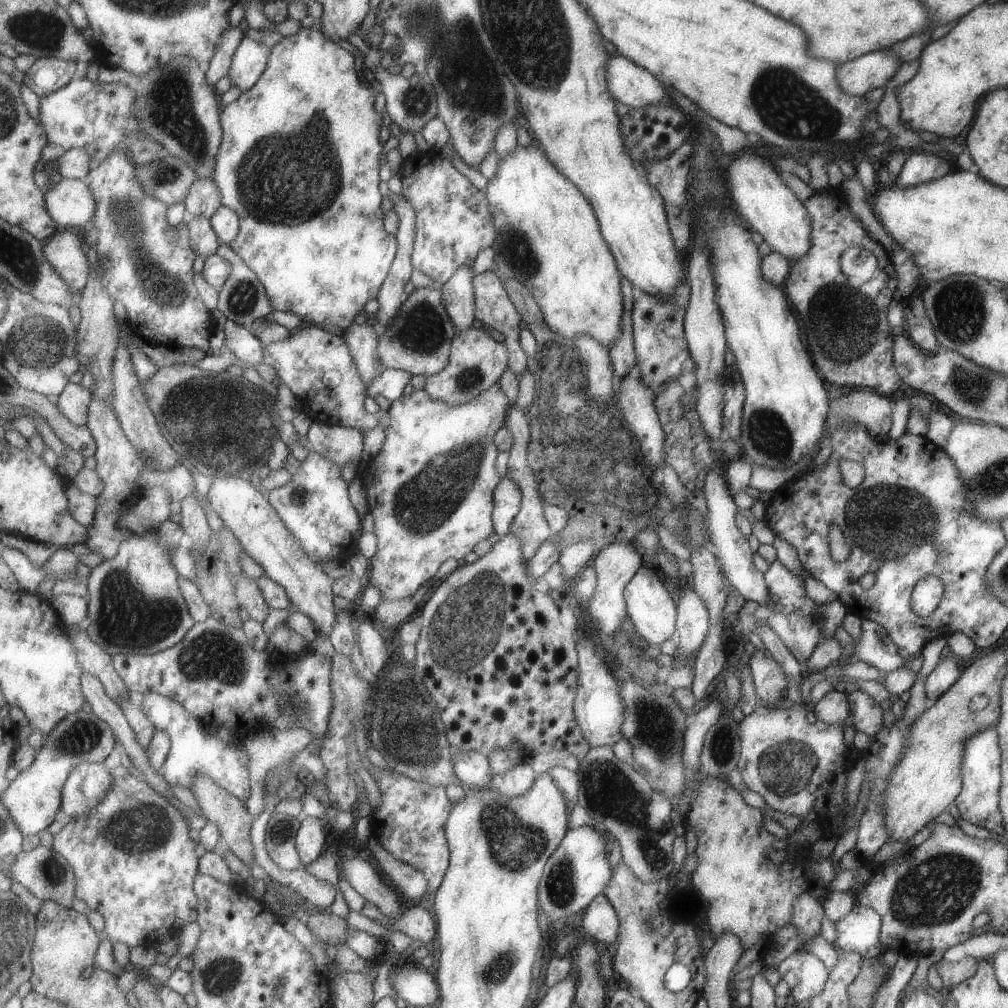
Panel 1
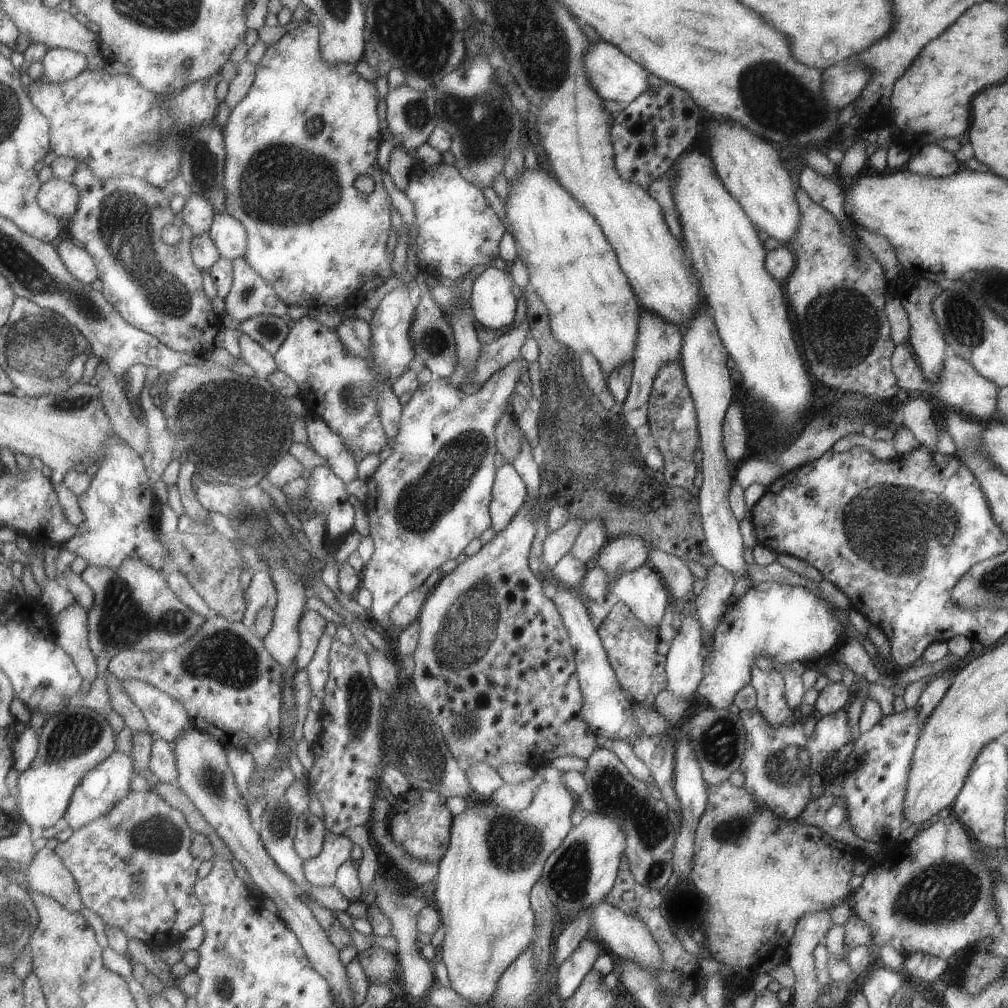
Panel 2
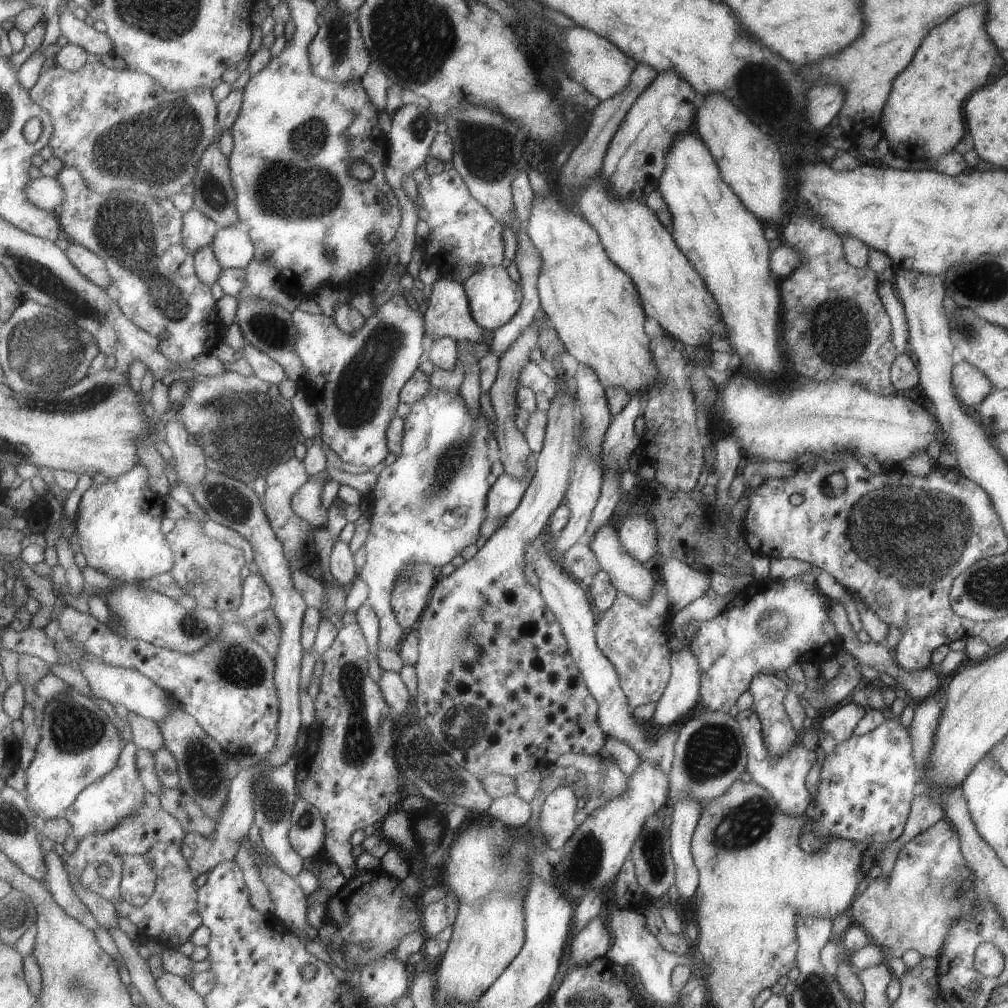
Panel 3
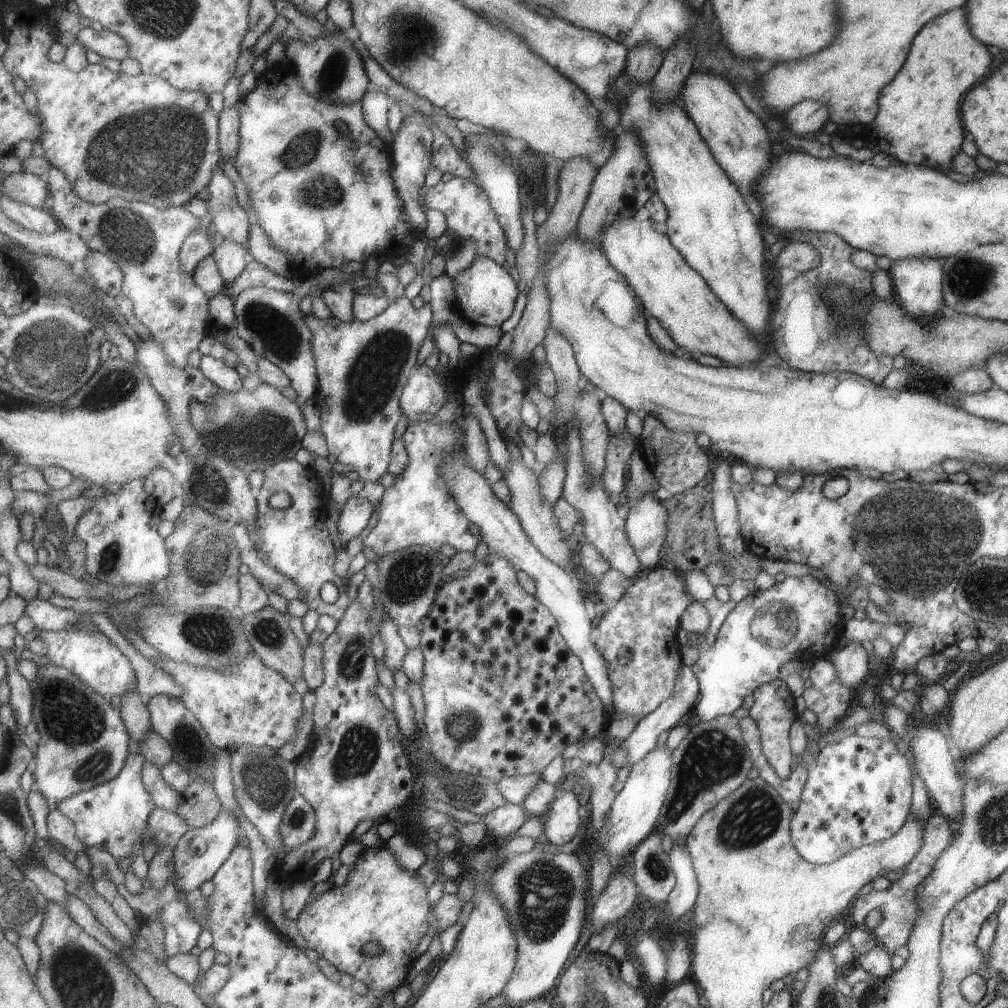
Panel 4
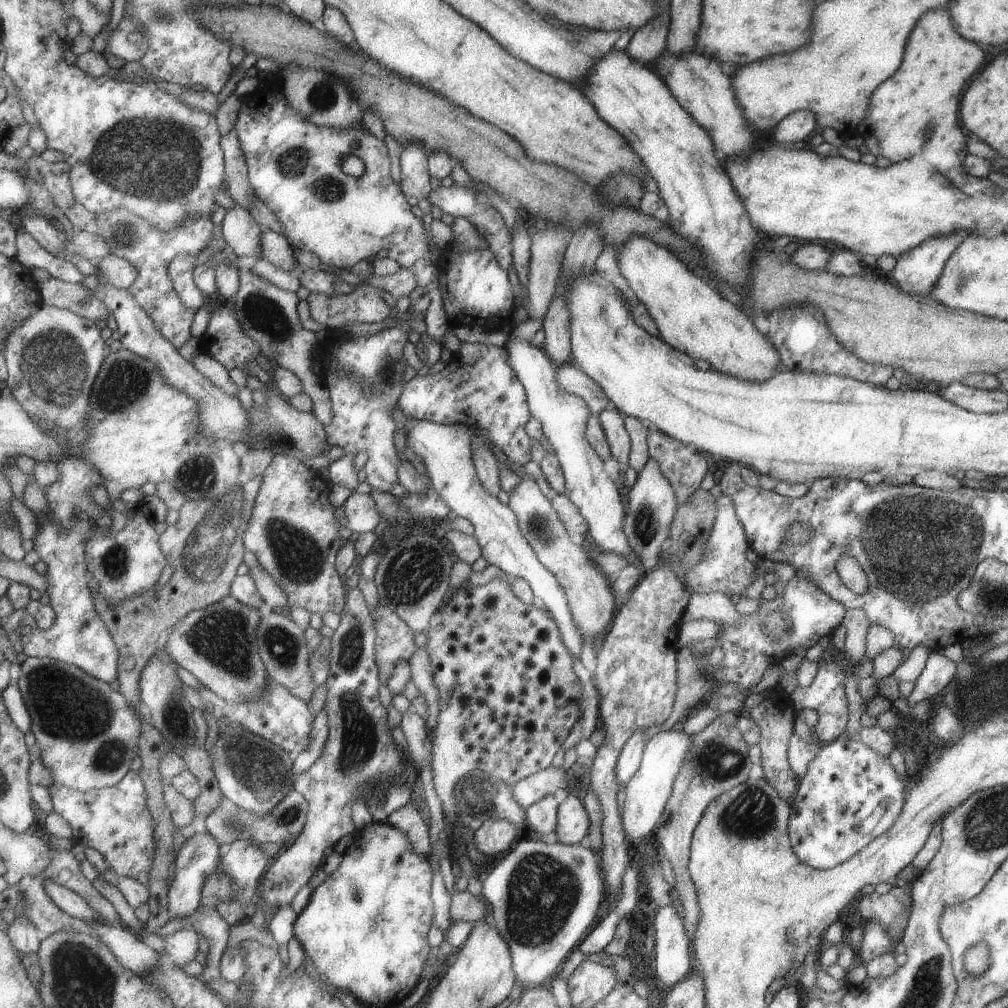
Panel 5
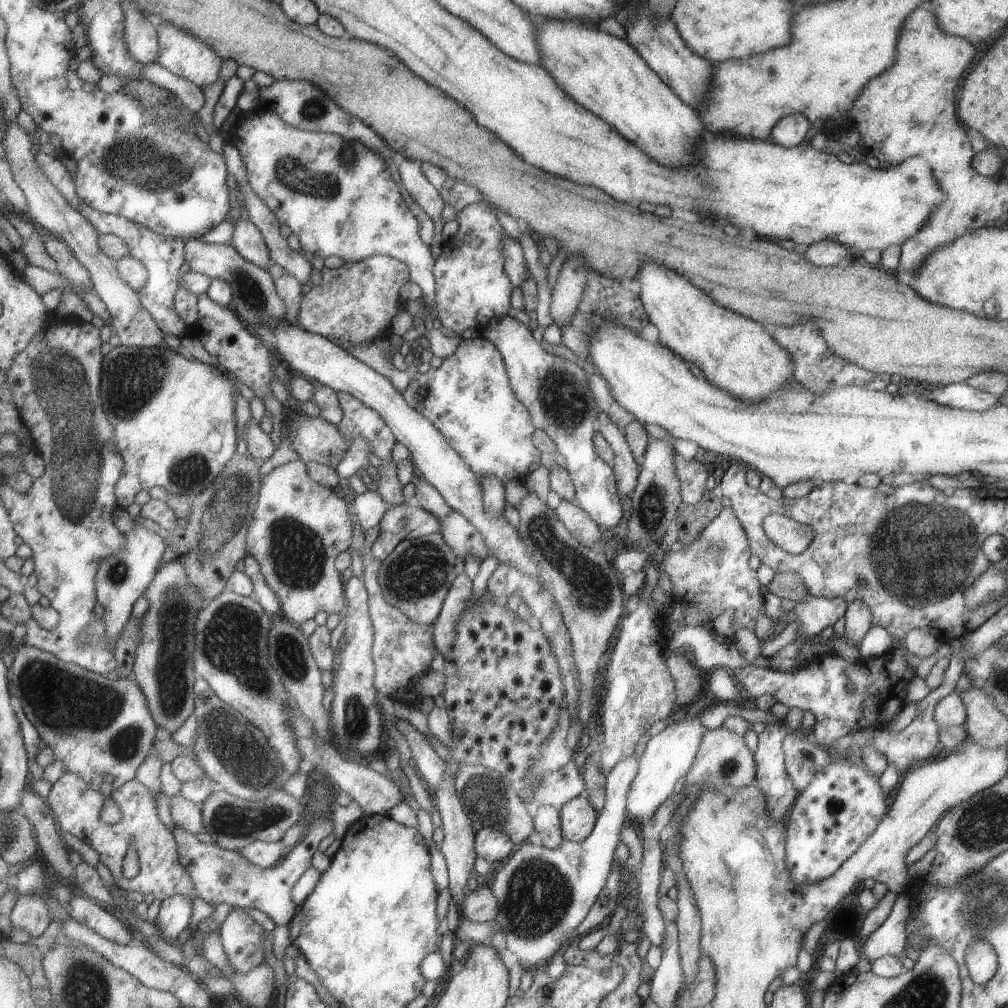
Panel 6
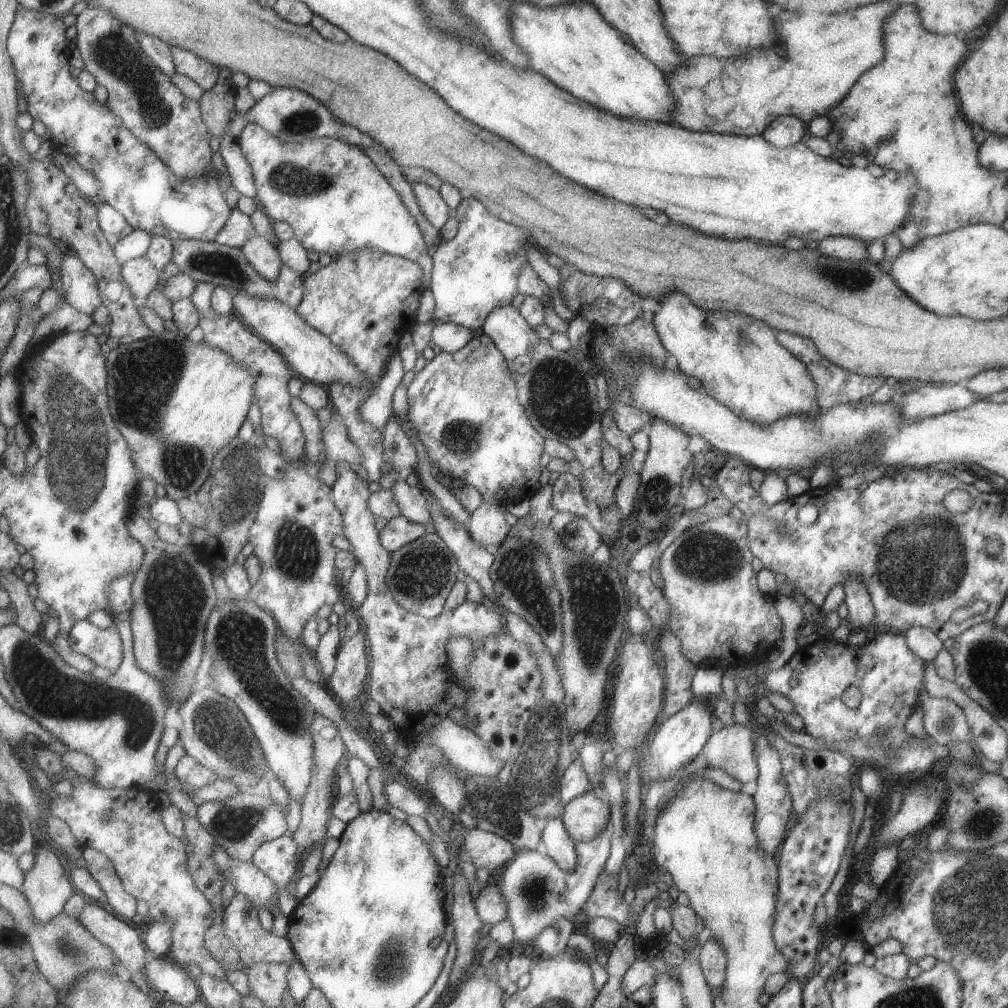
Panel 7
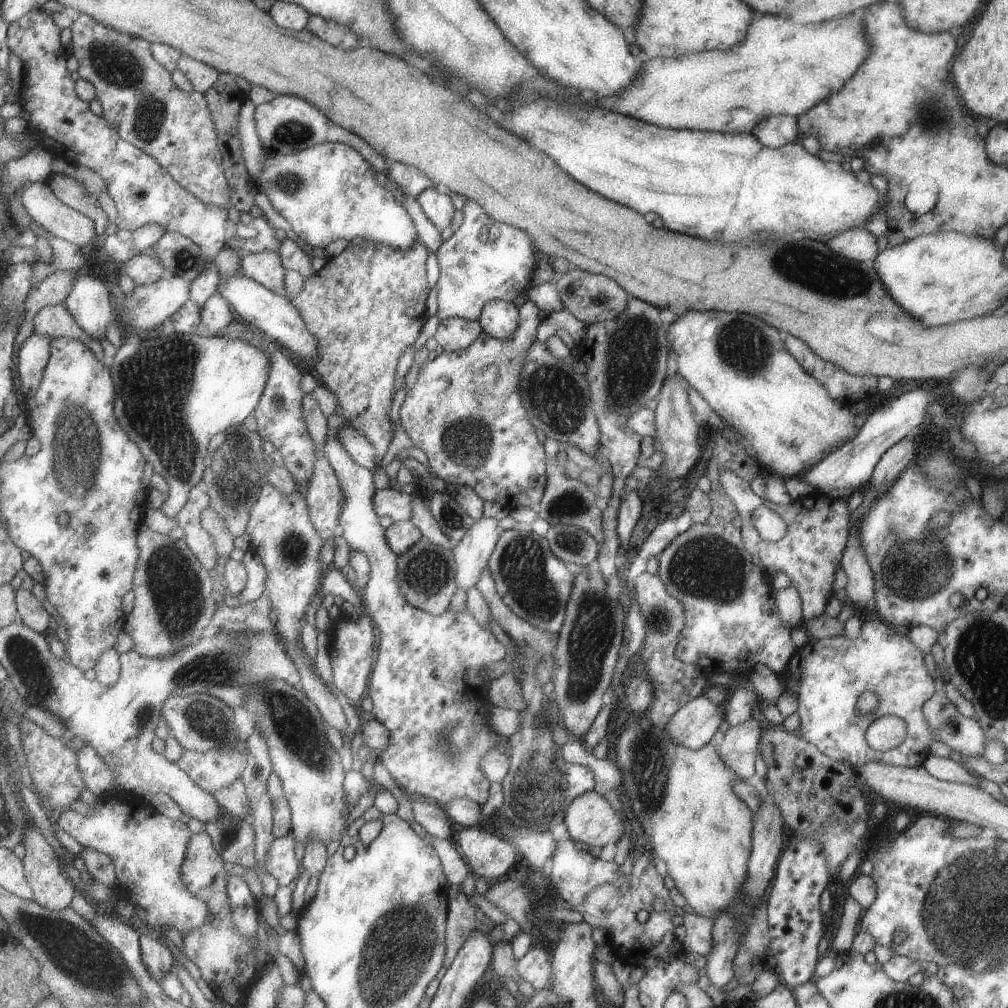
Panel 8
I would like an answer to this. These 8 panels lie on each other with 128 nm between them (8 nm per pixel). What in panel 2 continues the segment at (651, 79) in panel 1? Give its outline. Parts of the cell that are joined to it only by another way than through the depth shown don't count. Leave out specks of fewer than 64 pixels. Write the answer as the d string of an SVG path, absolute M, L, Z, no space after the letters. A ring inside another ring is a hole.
M595 40L592 46L588 48L587 55L584 56L584 72L588 84L595 89L597 94L601 95L603 100L624 102L626 105L649 89L647 81L649 73L641 68L640 64L621 52L616 45L604 40Z

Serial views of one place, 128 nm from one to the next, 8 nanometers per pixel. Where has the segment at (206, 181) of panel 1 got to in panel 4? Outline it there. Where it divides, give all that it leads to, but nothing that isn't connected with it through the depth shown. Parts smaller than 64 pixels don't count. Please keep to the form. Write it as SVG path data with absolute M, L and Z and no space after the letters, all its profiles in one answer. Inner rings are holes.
M203 225L183 243L180 250L180 268L188 275L193 275L197 270L199 263L213 255L215 248L213 248L213 238L207 232L207 226Z

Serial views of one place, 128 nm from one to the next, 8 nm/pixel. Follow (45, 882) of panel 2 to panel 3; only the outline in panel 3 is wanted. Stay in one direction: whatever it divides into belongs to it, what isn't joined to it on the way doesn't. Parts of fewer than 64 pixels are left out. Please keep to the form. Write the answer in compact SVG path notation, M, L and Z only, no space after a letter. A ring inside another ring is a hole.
M54 850L46 854L48 877L45 882L49 890L54 894L55 900L65 909L65 912L76 918L88 929L97 930L99 921L91 912L91 909L79 898L74 889L70 874L66 869L64 858Z

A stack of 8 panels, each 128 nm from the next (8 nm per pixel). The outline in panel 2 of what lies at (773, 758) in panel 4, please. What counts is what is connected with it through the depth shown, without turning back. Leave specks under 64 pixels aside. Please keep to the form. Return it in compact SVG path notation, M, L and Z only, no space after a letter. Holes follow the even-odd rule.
M753 665L750 668L749 683L756 694L754 708L761 713L769 726L780 727L795 722L792 710L789 710L784 699L784 680L779 672L765 672Z

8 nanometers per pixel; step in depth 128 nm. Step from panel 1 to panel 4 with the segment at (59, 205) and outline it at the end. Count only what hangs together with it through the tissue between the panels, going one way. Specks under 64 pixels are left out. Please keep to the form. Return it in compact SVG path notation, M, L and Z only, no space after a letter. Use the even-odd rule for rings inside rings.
M21 171L4 176L4 194L15 200L45 210L50 185L36 174Z

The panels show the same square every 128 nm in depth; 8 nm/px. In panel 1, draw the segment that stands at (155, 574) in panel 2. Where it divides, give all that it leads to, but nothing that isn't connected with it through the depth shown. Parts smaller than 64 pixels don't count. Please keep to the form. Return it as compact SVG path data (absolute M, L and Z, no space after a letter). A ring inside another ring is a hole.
M171 520L160 523L155 532L145 536L133 534L119 546L119 554L111 560L104 560L94 567L87 579L90 589L89 616L87 632L100 646L103 646L111 656L119 654L155 655L164 652L185 639L189 630L196 622L188 608L181 590L181 575L175 570L169 556L170 548L179 547L185 532L179 532L181 526Z

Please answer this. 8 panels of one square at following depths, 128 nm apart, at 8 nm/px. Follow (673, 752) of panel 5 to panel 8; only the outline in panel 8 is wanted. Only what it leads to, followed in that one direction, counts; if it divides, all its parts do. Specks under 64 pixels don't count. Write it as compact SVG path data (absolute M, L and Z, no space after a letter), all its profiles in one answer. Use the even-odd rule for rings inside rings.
M701 694L668 717L664 731L674 743L697 749L715 738L721 720L724 720L724 704L713 704Z

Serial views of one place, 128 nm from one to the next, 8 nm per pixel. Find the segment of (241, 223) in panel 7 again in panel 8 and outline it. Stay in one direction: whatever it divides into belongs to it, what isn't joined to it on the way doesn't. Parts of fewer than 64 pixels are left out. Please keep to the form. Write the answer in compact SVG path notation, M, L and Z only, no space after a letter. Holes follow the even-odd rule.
M266 217L254 218L251 226L258 232L255 237L245 240L237 235L235 238L231 236L227 239L228 246L236 249L241 254L263 251L273 251L280 254L283 241L277 238L277 229Z

